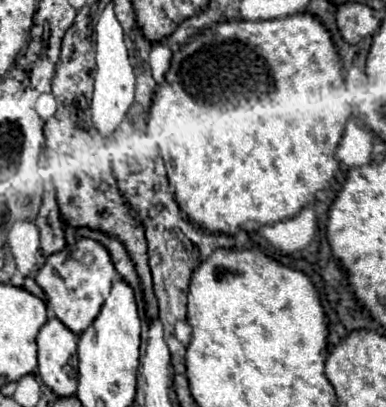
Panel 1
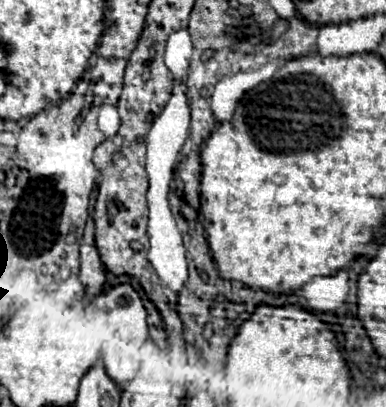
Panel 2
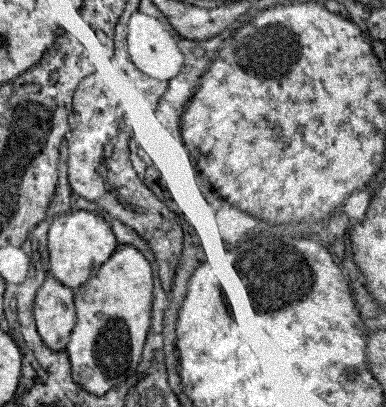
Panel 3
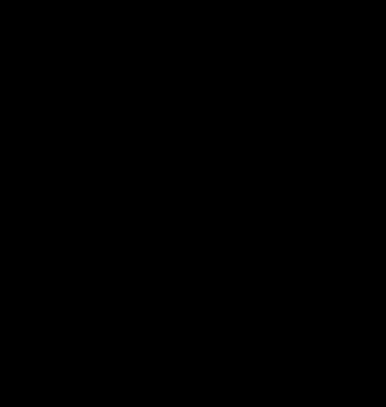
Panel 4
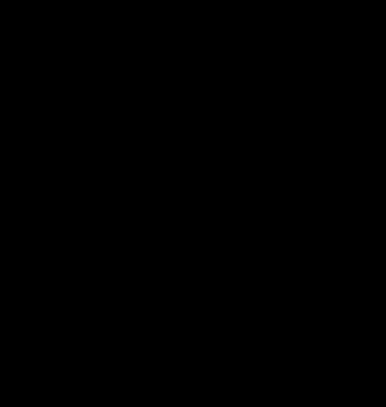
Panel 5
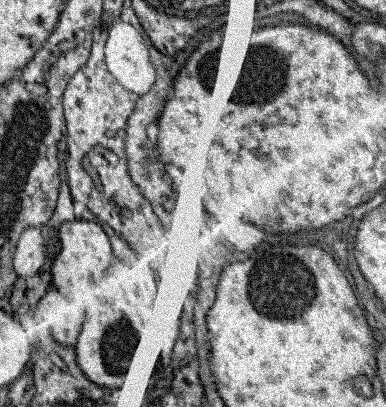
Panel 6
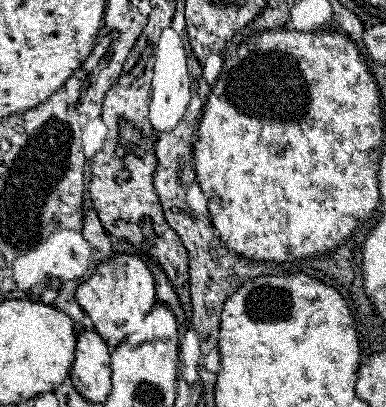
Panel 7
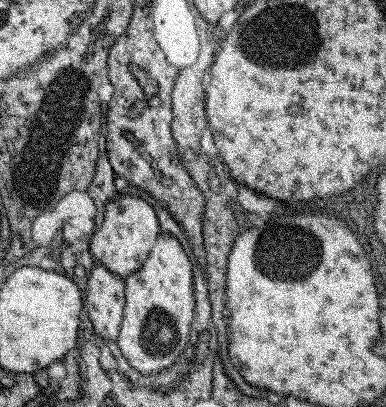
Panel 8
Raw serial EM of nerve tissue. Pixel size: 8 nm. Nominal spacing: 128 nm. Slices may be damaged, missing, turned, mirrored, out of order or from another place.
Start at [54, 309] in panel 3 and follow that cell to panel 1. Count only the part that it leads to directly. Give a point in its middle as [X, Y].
[57, 347]

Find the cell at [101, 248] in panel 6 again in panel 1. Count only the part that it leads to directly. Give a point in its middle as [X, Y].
[78, 279]

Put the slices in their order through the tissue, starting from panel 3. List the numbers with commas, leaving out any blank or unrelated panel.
3, 6, 8, 7, 1, 2

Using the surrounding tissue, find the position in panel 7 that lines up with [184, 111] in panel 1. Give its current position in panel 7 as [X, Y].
[232, 131]

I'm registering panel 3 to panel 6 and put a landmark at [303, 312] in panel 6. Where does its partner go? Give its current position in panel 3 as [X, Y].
[289, 307]

